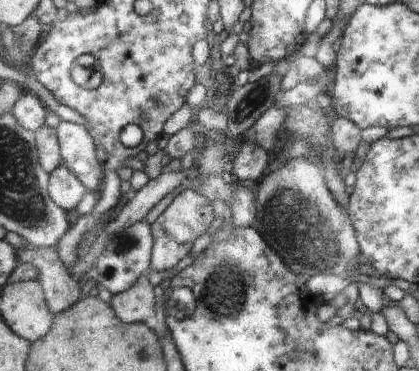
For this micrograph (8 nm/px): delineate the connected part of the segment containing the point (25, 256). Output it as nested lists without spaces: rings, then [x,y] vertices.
[[[28,243],[27,248],[18,250],[21,261],[30,261],[39,269],[39,279],[45,286],[45,292],[50,307],[55,315],[64,313],[67,309],[74,307],[79,300],[82,300],[82,286],[78,281],[67,263],[60,257],[59,248],[39,248]]]

